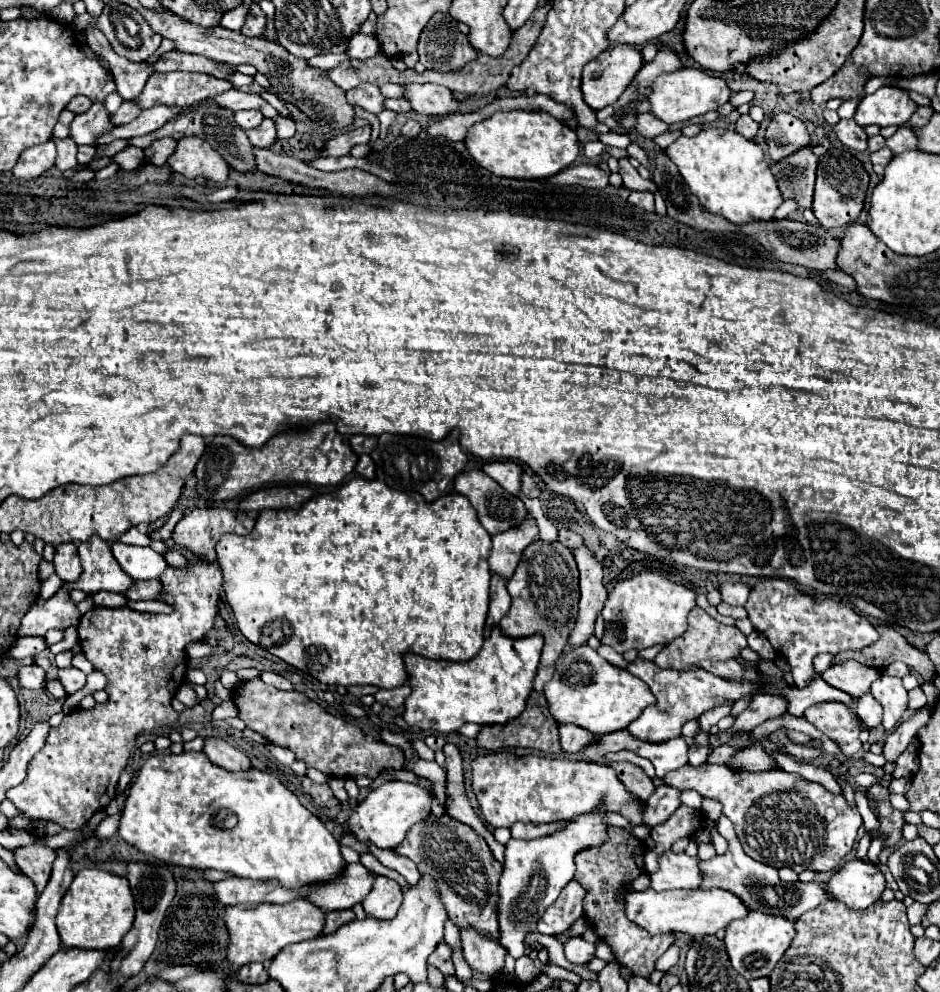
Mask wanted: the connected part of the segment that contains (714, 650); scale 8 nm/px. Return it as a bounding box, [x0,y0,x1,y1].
[656,608,746,670]

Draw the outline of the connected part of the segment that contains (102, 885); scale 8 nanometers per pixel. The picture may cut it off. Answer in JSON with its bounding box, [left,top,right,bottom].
[56,868,134,950]

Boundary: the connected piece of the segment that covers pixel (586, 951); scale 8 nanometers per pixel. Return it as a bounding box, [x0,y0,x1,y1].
[564,938,596,964]

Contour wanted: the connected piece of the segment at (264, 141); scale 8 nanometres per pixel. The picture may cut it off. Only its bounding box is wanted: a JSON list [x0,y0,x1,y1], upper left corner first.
[252,118,276,148]

